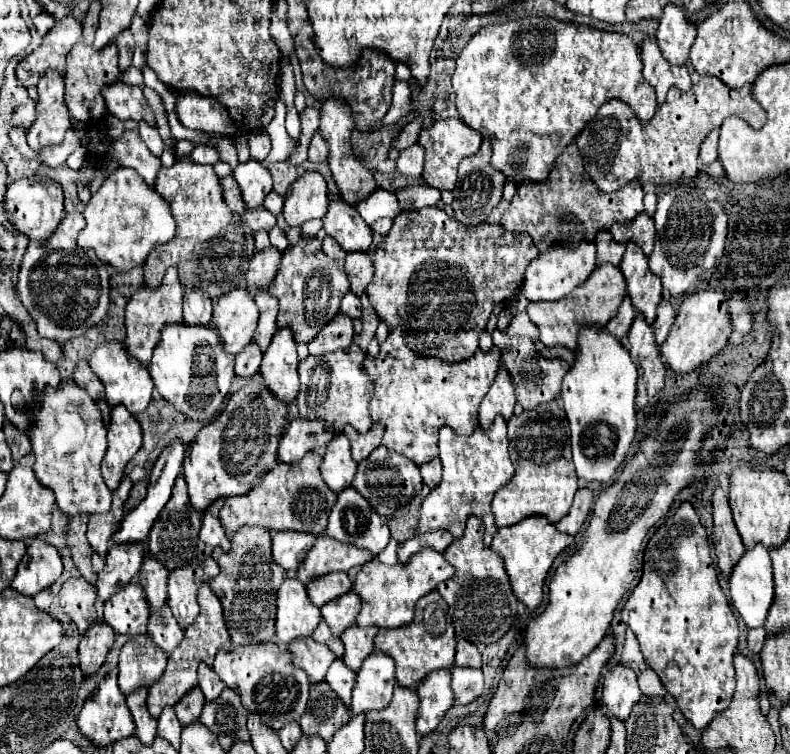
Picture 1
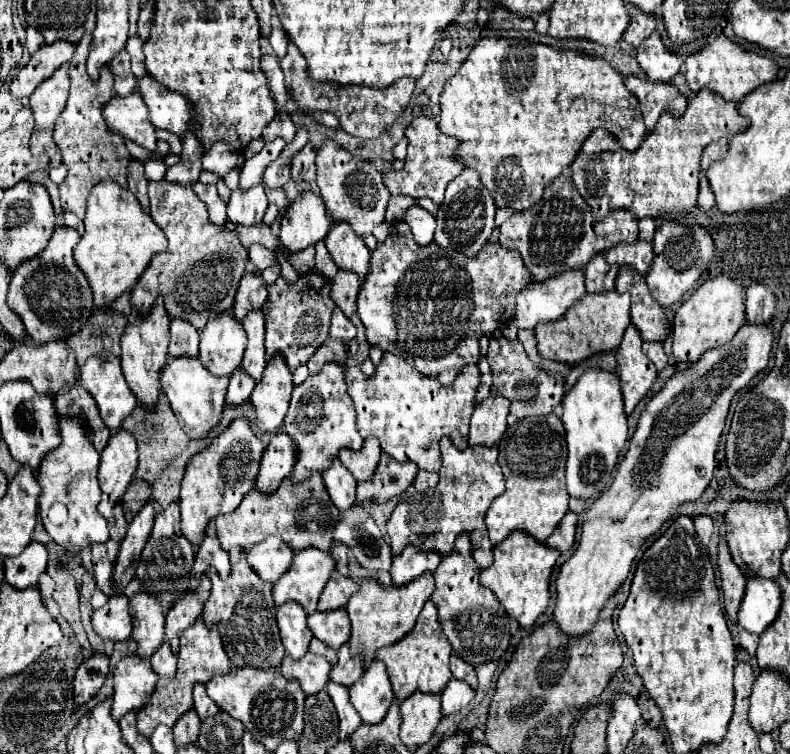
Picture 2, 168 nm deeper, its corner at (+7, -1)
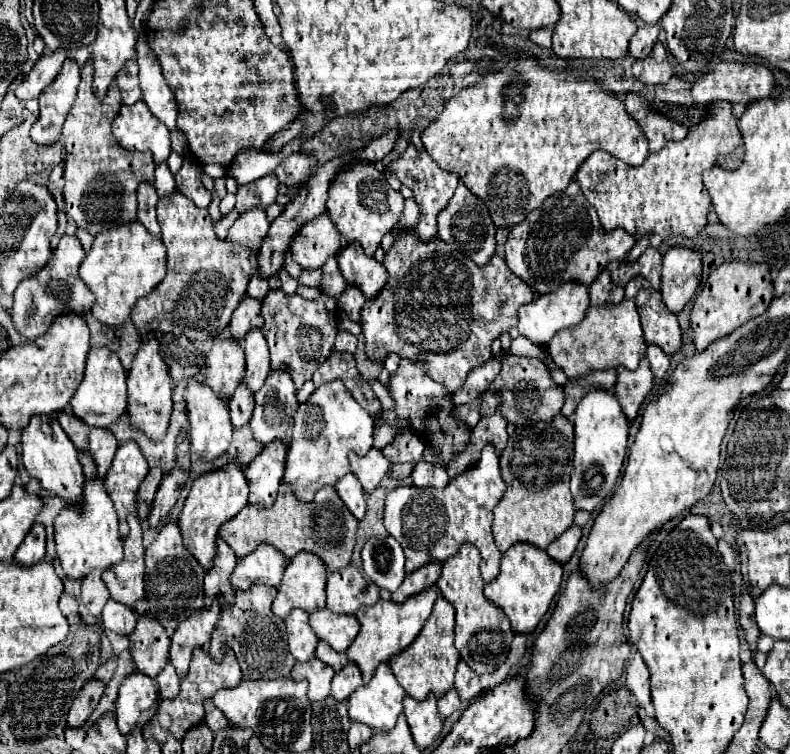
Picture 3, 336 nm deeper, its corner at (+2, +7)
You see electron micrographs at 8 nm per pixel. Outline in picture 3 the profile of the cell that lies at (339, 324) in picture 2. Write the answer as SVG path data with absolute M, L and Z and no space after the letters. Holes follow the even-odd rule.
M338 331L338 335L336 335L336 343L334 343L334 349L336 351L348 351L348 353L354 353L356 351L356 337L352 335L352 333L348 333L348 331Z

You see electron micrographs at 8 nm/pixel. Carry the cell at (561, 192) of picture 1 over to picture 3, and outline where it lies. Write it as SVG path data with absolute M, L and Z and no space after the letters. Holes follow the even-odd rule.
M576 179L570 181L566 191L554 193L540 209L528 213L528 217L514 225L506 241L506 263L518 277L524 277L536 293L556 291L564 281L580 281L590 285L600 269L608 267L614 261L628 257L634 247L636 237L624 229L606 231L594 207L582 195L582 189Z

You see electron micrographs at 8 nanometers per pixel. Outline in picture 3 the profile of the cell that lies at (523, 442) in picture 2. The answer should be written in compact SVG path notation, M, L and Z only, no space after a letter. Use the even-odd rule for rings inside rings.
M556 415L546 423L516 427L510 435L506 449L500 455L502 479L508 489L502 501L494 507L492 523L492 533L502 553L518 541L530 541L532 545L546 549L552 537L558 537L574 523L576 507L568 489L572 473L572 447L574 427L564 415Z

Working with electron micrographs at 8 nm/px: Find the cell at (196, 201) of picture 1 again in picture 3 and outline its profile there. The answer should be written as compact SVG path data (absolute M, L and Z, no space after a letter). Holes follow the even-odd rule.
M174 189L172 195L160 197L158 221L162 227L162 241L168 249L168 271L166 271L166 277L160 281L160 285L152 293L148 293L146 297L136 301L130 317L142 337L150 331L156 331L158 337L164 333L174 333L174 335L186 335L186 337L198 339L198 341L216 337L228 325L230 315L234 313L236 305L246 295L246 287L248 287L248 281L252 275L252 261L250 261L252 253L242 245L230 245L230 243L218 239L208 211L196 207L178 189Z

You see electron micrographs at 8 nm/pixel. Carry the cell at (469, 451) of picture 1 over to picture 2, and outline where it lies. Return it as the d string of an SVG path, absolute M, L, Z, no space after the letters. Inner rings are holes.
M443 437L441 457L443 465L439 469L439 485L417 493L411 497L411 503L407 503L407 499L401 499L387 521L387 535L391 539L393 555L401 555L407 545L413 545L417 551L435 551L445 555L451 553L455 537L467 533L473 543L473 557L479 569L487 569L493 561L493 545L487 537L485 513L491 501L505 489L505 479L497 463L497 447L469 447L465 451L459 451L447 437Z

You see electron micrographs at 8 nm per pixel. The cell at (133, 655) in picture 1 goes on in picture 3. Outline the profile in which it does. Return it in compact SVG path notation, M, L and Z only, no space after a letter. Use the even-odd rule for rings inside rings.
M140 671L124 677L116 701L116 719L120 733L126 735L132 727L142 727L148 723L156 713L158 699L158 685L152 677Z

